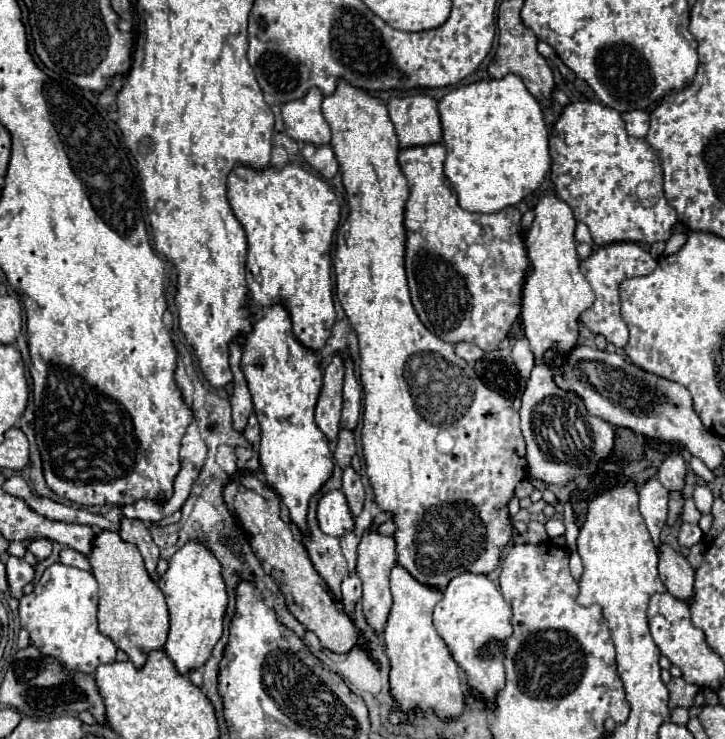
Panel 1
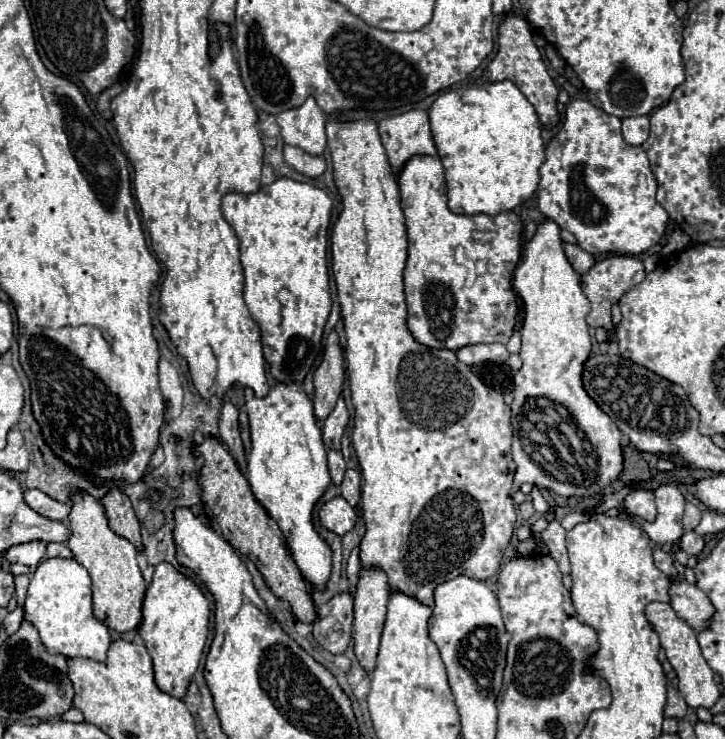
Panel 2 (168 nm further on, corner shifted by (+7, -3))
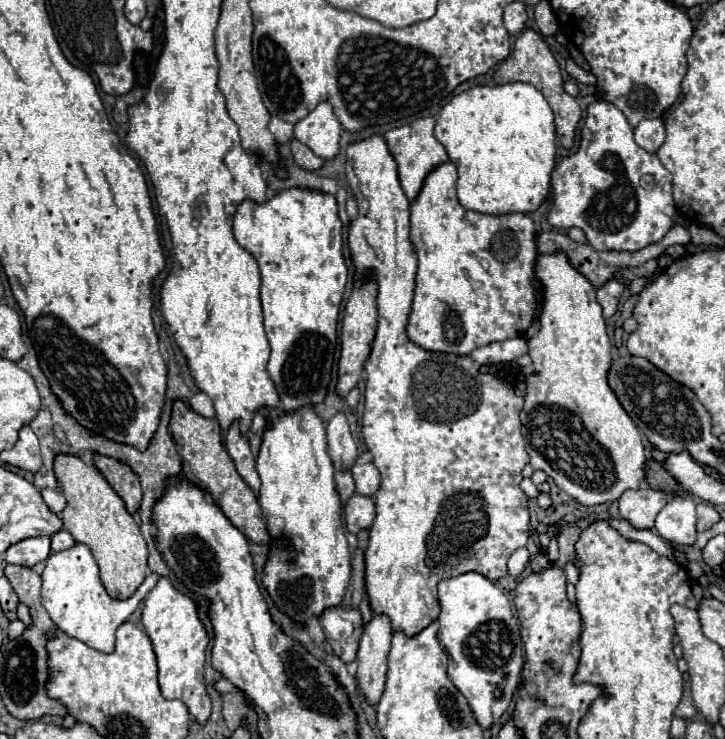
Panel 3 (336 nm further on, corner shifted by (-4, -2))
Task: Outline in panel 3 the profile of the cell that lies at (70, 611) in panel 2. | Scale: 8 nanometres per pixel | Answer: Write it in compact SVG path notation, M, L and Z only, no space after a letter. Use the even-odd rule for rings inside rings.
M76 542L72 548L54 552L46 560L46 568L42 572L42 606L54 620L54 624L64 630L68 636L82 640L94 650L100 652L112 652L114 650L114 634L116 628L128 620L128 616L138 608L140 600L156 586L158 574L148 574L144 582L136 588L136 592L126 598L118 600L108 596L106 588L100 582L98 564L86 544Z

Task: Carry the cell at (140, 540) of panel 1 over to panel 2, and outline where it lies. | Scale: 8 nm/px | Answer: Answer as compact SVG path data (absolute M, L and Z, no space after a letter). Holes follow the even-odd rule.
M111 489L109 495L101 499L101 505L105 507L105 515L113 533L131 541L137 547L137 551L143 551L141 523L135 517L131 501L121 493L121 489Z

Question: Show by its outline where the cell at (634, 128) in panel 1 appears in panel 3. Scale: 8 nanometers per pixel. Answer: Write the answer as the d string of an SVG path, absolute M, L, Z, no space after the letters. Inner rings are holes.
M660 118L656 120L642 120L636 130L636 144L648 152L656 152L662 142L666 140L666 134L664 134L664 122Z

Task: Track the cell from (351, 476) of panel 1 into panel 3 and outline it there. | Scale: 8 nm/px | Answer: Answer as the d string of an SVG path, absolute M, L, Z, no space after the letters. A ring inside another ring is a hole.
M368 462L368 464L354 464L350 468L350 474L356 482L356 494L362 496L374 496L380 488L380 472L378 468Z

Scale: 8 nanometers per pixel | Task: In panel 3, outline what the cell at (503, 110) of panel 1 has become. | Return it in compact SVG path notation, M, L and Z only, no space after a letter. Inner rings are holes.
M512 82L496 86L476 86L454 96L438 114L434 136L444 144L450 162L458 168L458 200L466 210L482 214L534 212L546 200L550 174L556 166L554 114L546 98L532 84Z

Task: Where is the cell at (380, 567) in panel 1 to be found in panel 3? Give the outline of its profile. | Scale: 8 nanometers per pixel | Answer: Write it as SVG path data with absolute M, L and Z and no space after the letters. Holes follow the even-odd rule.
M374 614L370 624L364 628L358 648L358 670L356 680L360 692L366 696L368 704L376 706L384 692L386 682L386 658L392 642L392 626L386 616Z

